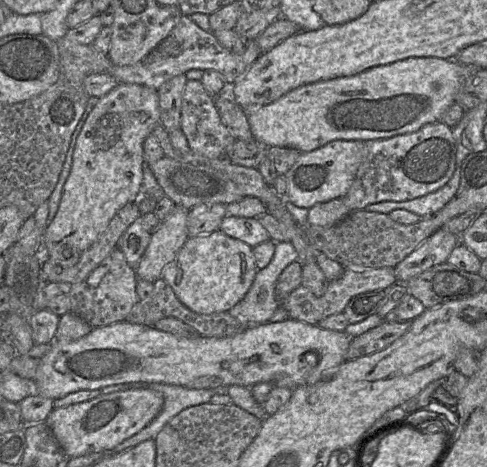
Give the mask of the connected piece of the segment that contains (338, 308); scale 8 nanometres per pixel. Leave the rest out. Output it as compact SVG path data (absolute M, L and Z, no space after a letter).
M382 267L376 269L356 269L345 268L343 275L329 282L327 291L322 296L316 296L304 285L300 285L285 298L280 307L287 310L288 319L303 321L309 324L318 325L318 323L337 313L344 311L348 302L360 294L385 290L396 283L395 268Z

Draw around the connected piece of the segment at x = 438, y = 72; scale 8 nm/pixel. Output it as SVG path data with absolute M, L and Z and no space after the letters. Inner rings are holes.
M411 57L352 76L305 84L268 105L245 110L252 135L260 143L310 152L334 140L385 139L440 121L466 77L467 67L456 60Z

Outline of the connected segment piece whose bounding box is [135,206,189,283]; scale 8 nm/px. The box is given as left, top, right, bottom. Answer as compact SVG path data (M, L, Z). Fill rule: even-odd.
M177 206L169 217L151 234L150 242L135 267L138 279L155 282L163 268L174 260L187 241L188 211Z

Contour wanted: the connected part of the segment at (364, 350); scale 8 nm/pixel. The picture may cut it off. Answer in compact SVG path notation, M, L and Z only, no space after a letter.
M412 321L387 322L351 340L345 360L353 360L384 350L410 329Z

